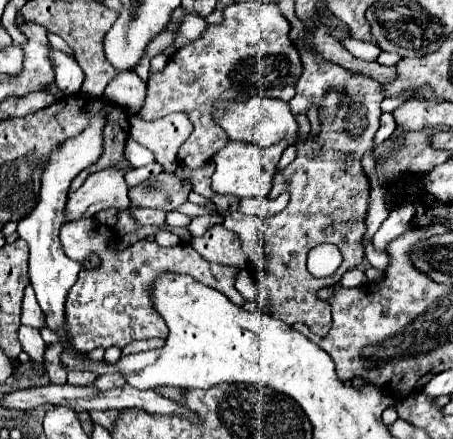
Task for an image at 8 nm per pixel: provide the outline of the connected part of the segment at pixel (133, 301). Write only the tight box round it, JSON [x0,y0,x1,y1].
[60,219,244,353]

